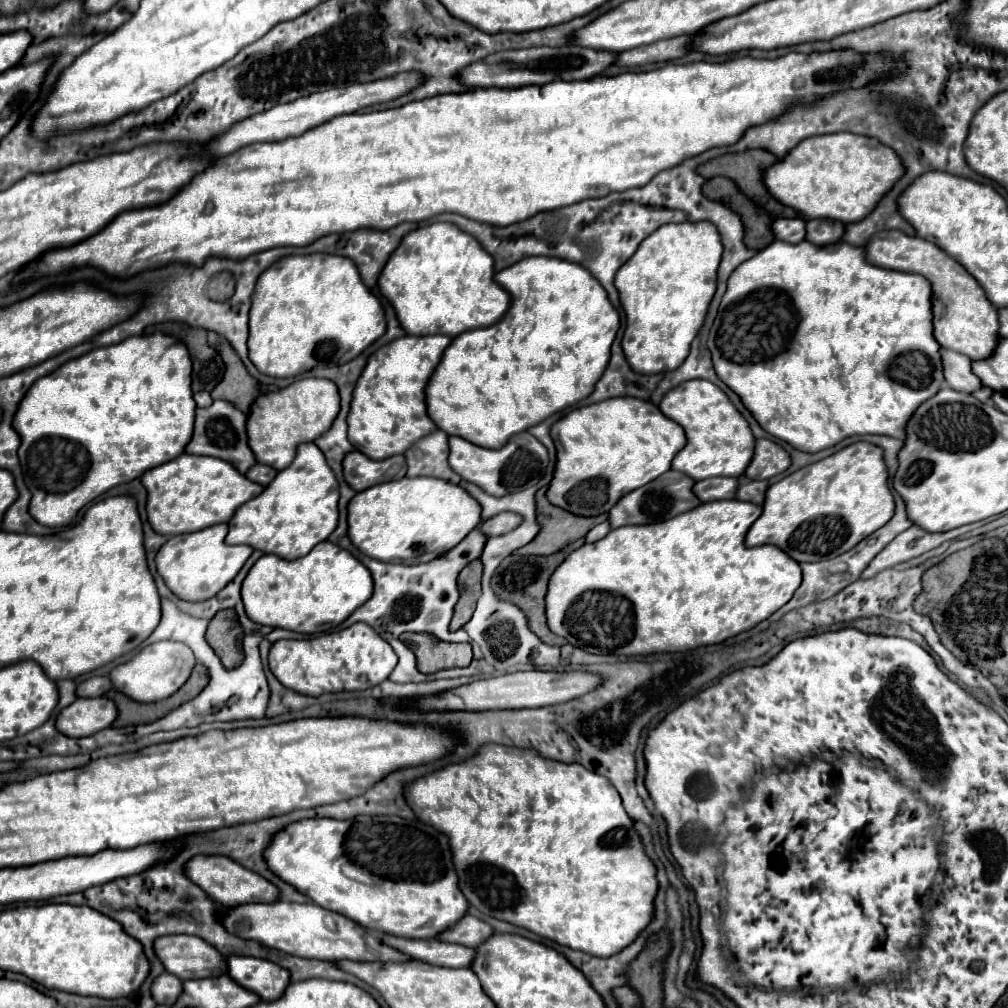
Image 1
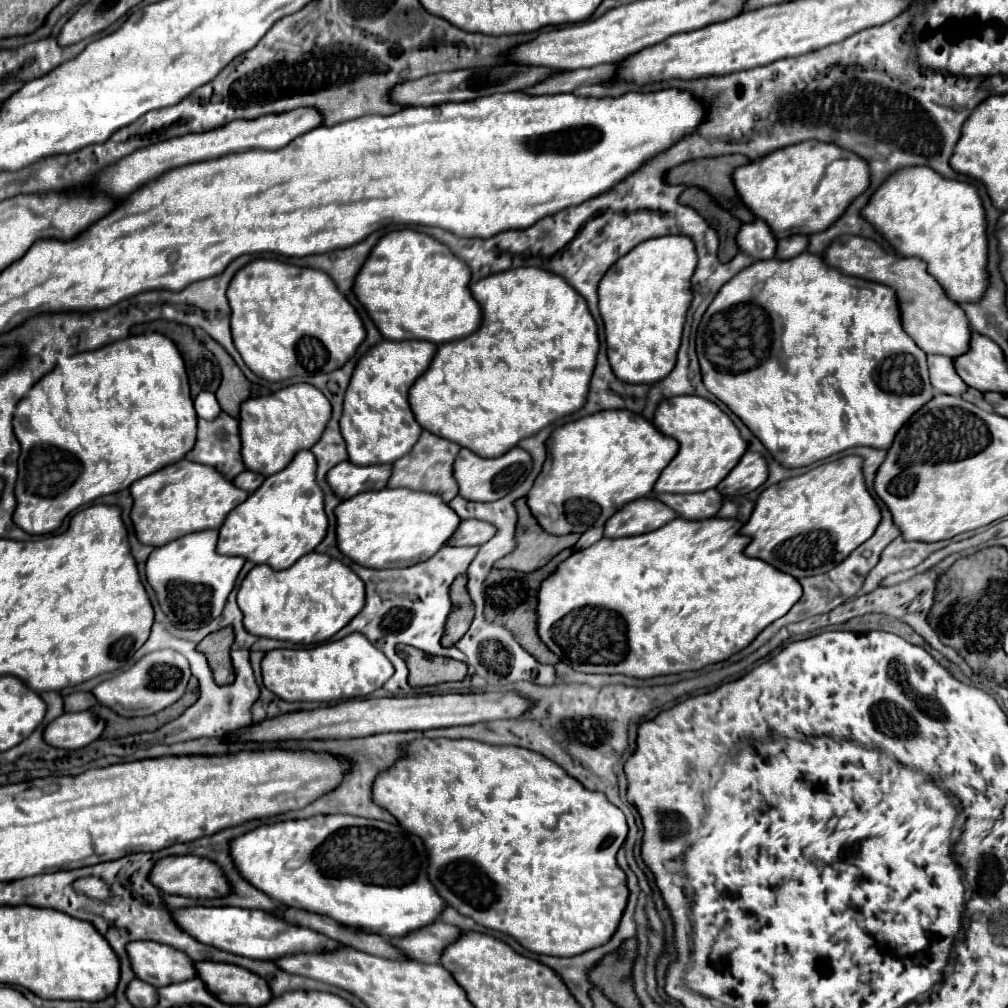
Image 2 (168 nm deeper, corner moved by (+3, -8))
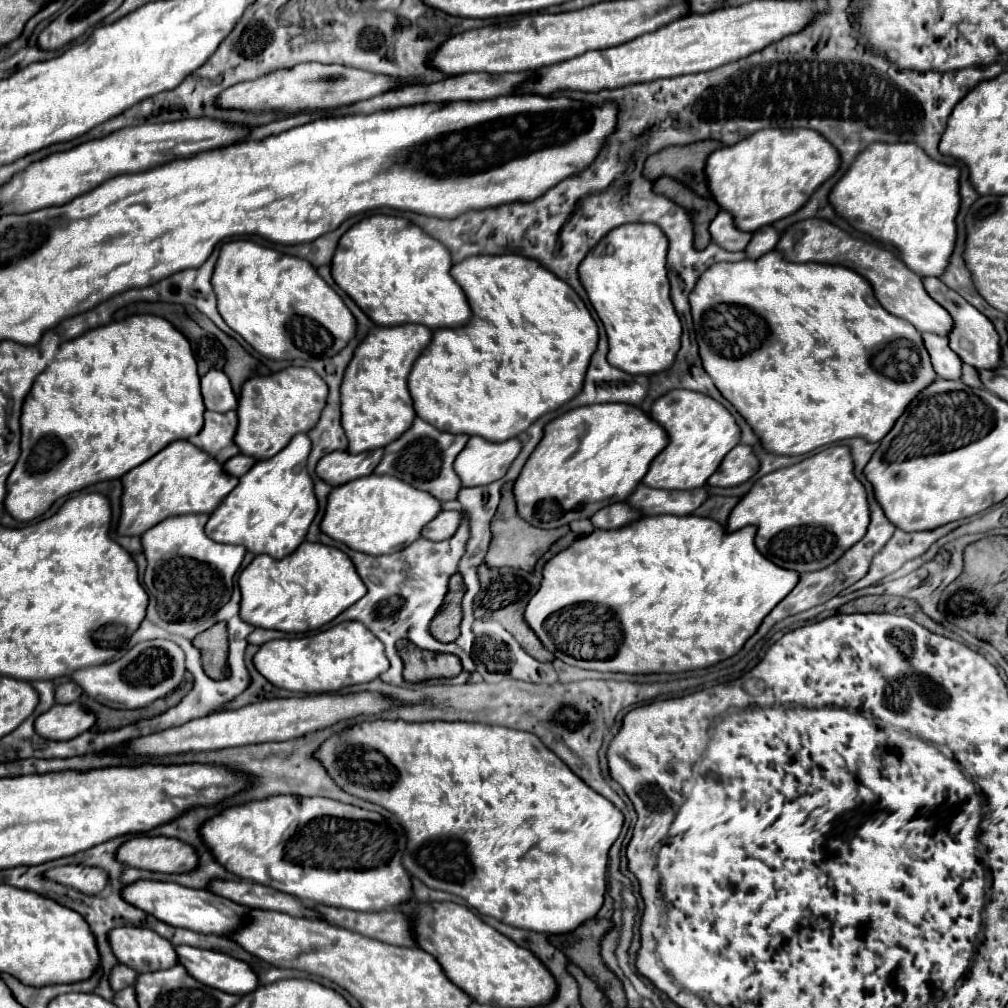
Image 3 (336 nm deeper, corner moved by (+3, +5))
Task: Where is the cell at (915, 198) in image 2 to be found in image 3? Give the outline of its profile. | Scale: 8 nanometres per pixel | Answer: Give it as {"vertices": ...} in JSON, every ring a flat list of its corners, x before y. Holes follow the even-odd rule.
{"vertices":[[873,142,861,150,829,192,835,214,855,230,891,244,919,276,941,276,955,246,959,168,929,158,911,142]]}

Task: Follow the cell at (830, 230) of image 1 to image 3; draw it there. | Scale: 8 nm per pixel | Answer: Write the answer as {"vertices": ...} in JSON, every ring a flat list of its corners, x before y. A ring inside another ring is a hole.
{"vertices":[[763,226,761,230,755,230,747,248,745,248,747,258,759,258,759,256,771,252,777,244,777,238,779,238,779,232,771,226]]}

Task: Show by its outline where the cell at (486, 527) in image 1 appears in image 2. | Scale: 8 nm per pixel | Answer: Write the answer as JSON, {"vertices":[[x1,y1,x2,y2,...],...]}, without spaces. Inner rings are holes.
{"vertices":[[469,519,469,521,461,521,461,527,457,527,457,533,447,545,477,545,479,547,481,543,487,543,493,535,495,535,493,525,479,519]]}

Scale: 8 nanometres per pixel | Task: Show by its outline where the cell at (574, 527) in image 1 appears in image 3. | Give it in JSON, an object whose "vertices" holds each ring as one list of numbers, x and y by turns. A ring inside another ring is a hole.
{"vertices":[[505,482,501,486,501,502,497,506,493,520,491,520,491,544,489,544,489,550,487,550,487,556,485,556,485,564,489,568,507,566,507,568,533,572,535,562,549,550,549,546,553,542,557,542,567,532,569,532,569,526,561,526,561,528,555,528,555,530,541,530,541,528,527,526,527,522,523,518,519,518,519,514,515,512,513,482]]}

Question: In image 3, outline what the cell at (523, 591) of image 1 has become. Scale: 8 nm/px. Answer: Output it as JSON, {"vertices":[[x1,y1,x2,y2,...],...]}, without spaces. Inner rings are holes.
{"vertices":[[567,532,563,538,559,538,551,550,537,562,535,566,535,572,529,574,529,572,523,572,523,570,509,570,509,568,497,568,497,570,489,570,485,564,479,566,479,582,481,582,481,592,475,596,475,602,473,602,473,608,475,608,475,618,479,620,493,620,493,622,499,622,505,630,509,630,509,634,513,634,513,638,521,644,521,648,531,654,533,658,537,658,539,662,553,662,553,654,545,652,545,648,541,646,539,638,535,636,535,632,527,626,525,618,523,618,523,610,527,606,527,602,531,600,531,596,539,590,539,584,541,584,541,570,545,566,545,562,555,556,557,552,569,548,573,542,575,542,575,534,573,532]]}

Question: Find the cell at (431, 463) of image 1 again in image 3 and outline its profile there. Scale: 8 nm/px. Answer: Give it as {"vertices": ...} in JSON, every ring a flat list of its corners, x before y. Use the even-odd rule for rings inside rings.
{"vertices":[[421,418,413,420,413,426,401,434,397,440,389,442,383,448,383,458,379,466,375,468,375,474,389,474,395,476,407,484,411,484,417,490,423,490,431,494,437,500,455,500,457,492,461,490,461,480,457,478,453,470,453,462,457,454,463,450,467,444,469,436,467,434,449,434,433,428]]}

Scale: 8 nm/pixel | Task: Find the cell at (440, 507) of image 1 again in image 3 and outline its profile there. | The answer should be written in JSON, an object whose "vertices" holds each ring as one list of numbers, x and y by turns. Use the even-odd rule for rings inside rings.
{"vertices":[[365,476,341,484,331,490,327,498,325,516,321,520,321,532,329,538,347,544,351,550,371,556,389,554,391,548,415,542,429,518,441,512,441,504,421,490,413,490,399,478,389,476]]}

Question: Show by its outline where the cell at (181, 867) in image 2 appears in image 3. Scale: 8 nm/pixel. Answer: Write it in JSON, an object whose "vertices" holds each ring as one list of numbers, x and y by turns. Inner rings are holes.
{"vertices":[[135,836,117,848,115,858,131,868,177,874,197,866,197,854,181,840,167,836]]}

